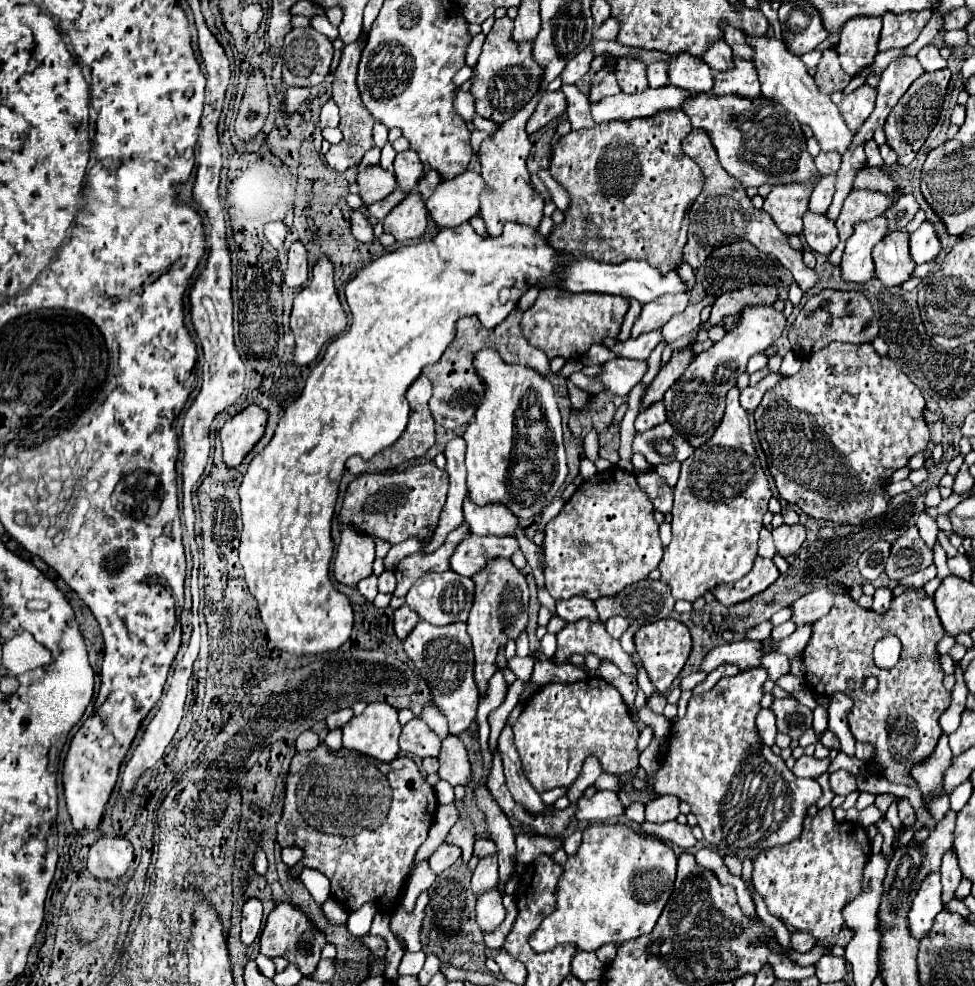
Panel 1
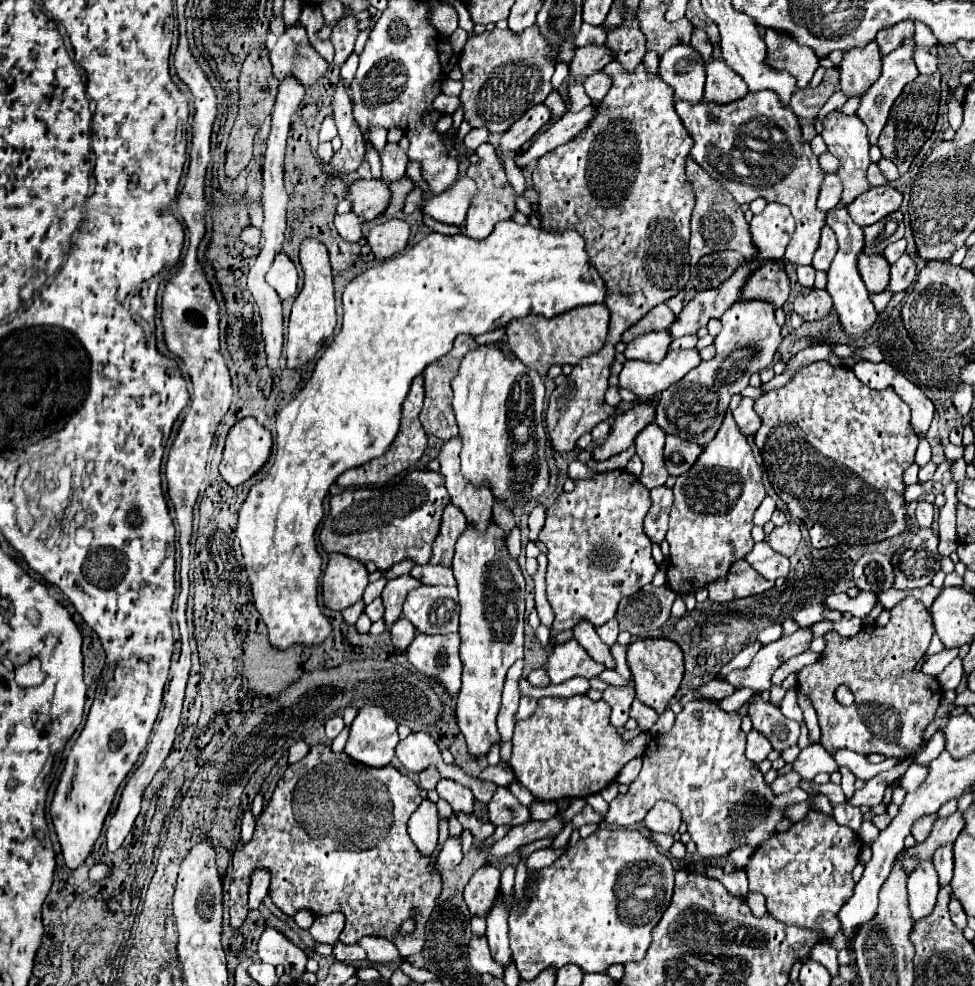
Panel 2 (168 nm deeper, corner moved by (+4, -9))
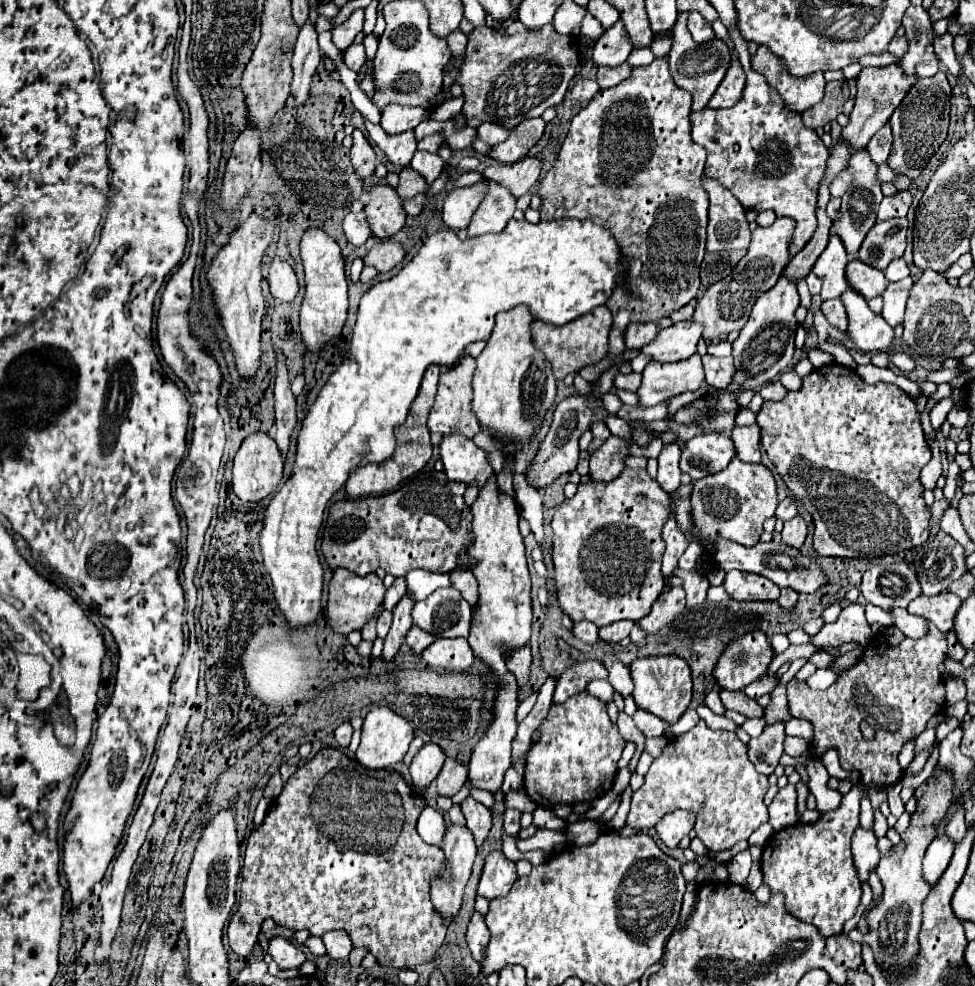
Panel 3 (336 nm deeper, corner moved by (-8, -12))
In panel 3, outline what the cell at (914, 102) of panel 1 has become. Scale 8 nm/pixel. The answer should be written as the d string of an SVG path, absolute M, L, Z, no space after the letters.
M938 72L932 78L918 78L916 84L908 90L900 106L894 110L890 124L894 134L894 144L888 156L888 166L896 174L906 174L908 178L918 178L928 160L936 154L948 132L948 114L950 114L950 96L952 88L948 84L946 72Z

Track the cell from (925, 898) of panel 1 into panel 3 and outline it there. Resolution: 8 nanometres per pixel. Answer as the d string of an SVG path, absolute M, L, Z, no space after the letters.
M948 836L934 838L932 844L928 846L922 870L924 870L924 878L930 886L934 886L940 880L940 874L944 874L944 870L948 868L952 852L954 852L954 844Z

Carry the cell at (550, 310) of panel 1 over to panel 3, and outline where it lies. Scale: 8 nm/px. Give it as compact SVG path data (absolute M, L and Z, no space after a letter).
M598 306L596 310L572 320L564 326L552 326L540 320L532 322L532 344L546 354L552 364L552 372L556 380L564 380L564 376L578 372L582 366L598 364L608 350L608 332L612 328L612 314L606 306Z

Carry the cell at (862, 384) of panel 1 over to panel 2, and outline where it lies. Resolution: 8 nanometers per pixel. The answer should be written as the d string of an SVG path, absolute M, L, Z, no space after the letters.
M816 361L802 367L784 387L772 389L756 399L754 411L762 419L754 443L760 449L768 479L786 503L788 513L808 527L812 547L878 543L906 531L906 485L902 473L914 463L918 437L910 427L910 407L892 387L874 391L866 387L852 369Z

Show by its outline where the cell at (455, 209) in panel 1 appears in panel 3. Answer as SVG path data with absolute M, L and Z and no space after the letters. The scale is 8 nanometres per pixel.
M478 182L468 188L454 188L442 206L442 220L448 228L458 230L458 228L468 228L468 222L472 220L472 214L476 212L476 206L480 206L484 194L486 194L486 184Z

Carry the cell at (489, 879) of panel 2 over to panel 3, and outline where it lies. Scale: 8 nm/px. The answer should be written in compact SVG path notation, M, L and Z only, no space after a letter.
M494 850L484 864L484 872L478 884L478 896L484 896L486 900L492 900L496 896L508 894L512 888L512 882L516 882L516 864L510 862L500 850Z

